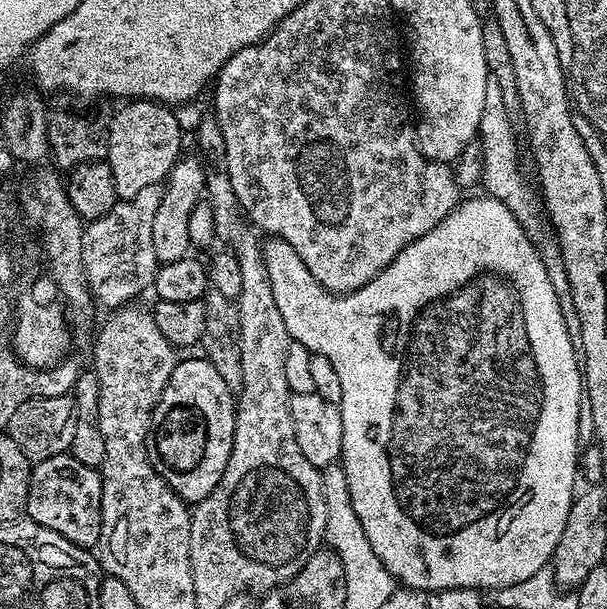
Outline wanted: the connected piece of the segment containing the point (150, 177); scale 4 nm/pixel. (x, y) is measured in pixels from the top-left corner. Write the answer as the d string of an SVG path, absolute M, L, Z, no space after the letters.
M131 100L111 116L107 135L106 161L113 172L113 184L120 199L132 198L141 188L160 185L173 164L181 157L185 131L178 124L176 111L170 105L150 100Z

